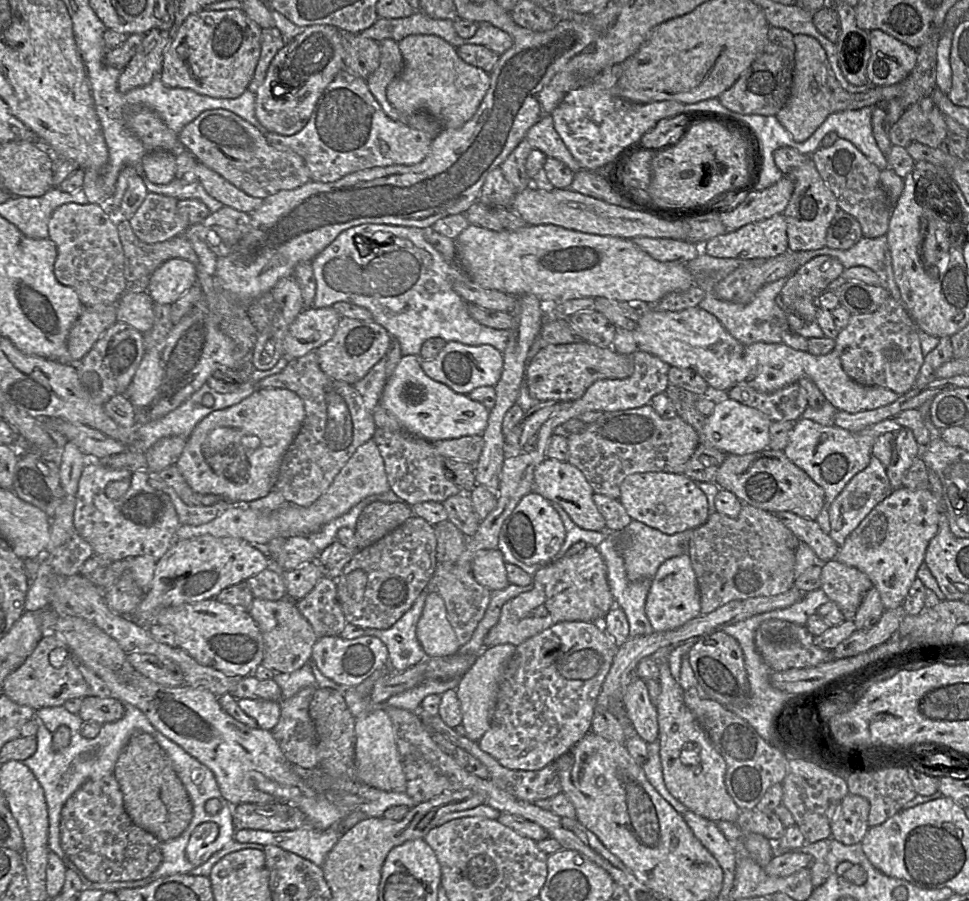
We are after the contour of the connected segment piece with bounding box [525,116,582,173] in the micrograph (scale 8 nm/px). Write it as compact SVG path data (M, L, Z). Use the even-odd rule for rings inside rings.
M547 116L533 125L527 131L525 139L533 149L540 150L547 158L554 158L563 162L574 173L582 169L556 132L551 116Z

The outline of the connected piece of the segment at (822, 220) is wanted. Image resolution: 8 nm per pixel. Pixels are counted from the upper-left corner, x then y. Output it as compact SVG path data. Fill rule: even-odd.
M811 156L784 176L791 179L794 184L792 196L782 213L787 224L788 250L801 252L826 247L827 230L839 210L835 195L822 180Z

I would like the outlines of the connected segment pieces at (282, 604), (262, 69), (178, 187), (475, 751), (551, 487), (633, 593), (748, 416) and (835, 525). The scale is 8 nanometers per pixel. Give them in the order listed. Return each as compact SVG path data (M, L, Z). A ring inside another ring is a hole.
M254 597L248 612L263 635L262 664L274 670L275 673L292 673L311 661L312 648L318 637L307 619L300 613L296 602L286 597L279 600Z
M277 27L262 29L260 45L260 57L253 77L247 87L247 90L252 93L257 92L265 78L271 60L274 58L275 54L284 46L279 29Z
M143 172L142 179L148 192L173 197L177 200L198 199L208 207L211 213L218 211L222 207L219 201L208 195L202 185L192 185L178 179L173 179L168 184L157 185L150 182Z
M421 710L417 711L419 718L421 719L423 725L426 725L430 729L440 733L443 735L448 741L450 741L453 745L458 746L468 753L470 753L473 757L475 757L478 761L480 761L489 772L489 779L493 781L500 789L508 792L509 794L515 796L518 799L524 800L526 802L534 804L538 800L552 798L555 795L562 792L561 780L557 768L556 762L552 762L548 764L541 770L511 770L503 767L497 760L495 760L492 756L482 751L478 743L468 739L467 737L459 736L454 729L446 726L439 716L430 716L424 714Z
M546 458L534 471L533 491L553 504L560 505L572 521L582 529L607 531L604 517L598 511L594 501L595 494L584 474L566 461Z
M609 534L597 547L607 571L607 580L615 604L626 615L629 637L650 635L654 632L646 614L645 603L650 588L648 579L630 581L624 559L616 546L616 536Z
M727 398L718 402L712 414L706 417L703 429L698 432L699 444L715 448L727 455L746 455L763 451L769 446L771 424L772 421L759 410Z
M874 456L871 457L869 465L857 473L844 487L829 507L830 533L829 536L839 547L843 546L848 535L855 530L872 509L892 492L886 474L886 468Z

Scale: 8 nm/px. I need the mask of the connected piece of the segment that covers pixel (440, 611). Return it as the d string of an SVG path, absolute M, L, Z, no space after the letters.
M435 591L427 594L416 635L427 657L444 657L458 652L460 645L448 620L443 599Z

